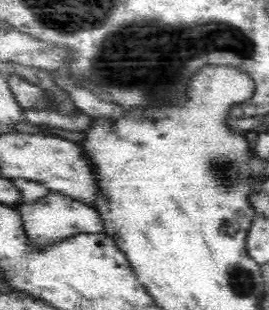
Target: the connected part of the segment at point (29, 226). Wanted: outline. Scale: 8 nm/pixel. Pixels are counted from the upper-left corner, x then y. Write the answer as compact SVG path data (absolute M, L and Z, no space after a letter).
M48 192L40 199L32 199L16 205L16 209L22 216L25 230L35 243L50 243L78 234L102 233L100 230L100 218L96 217L96 210L83 201L74 199L69 195L58 192Z

